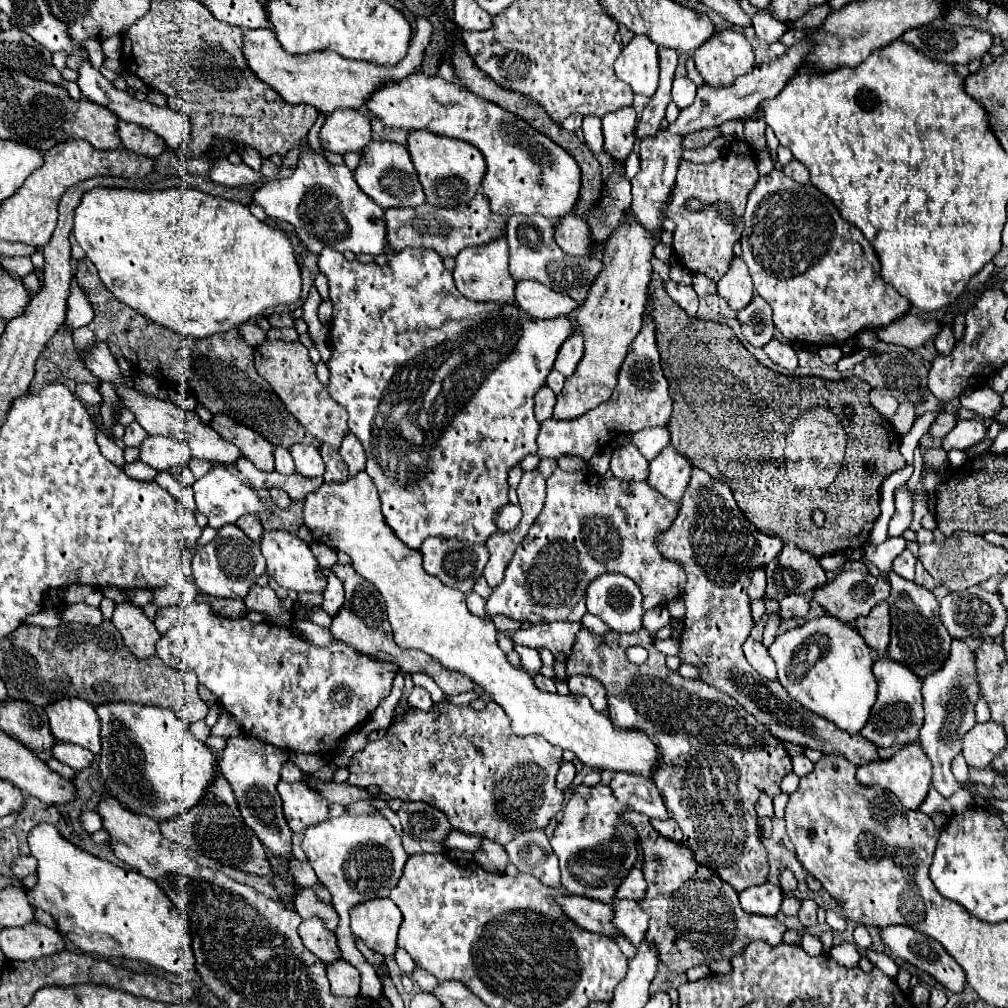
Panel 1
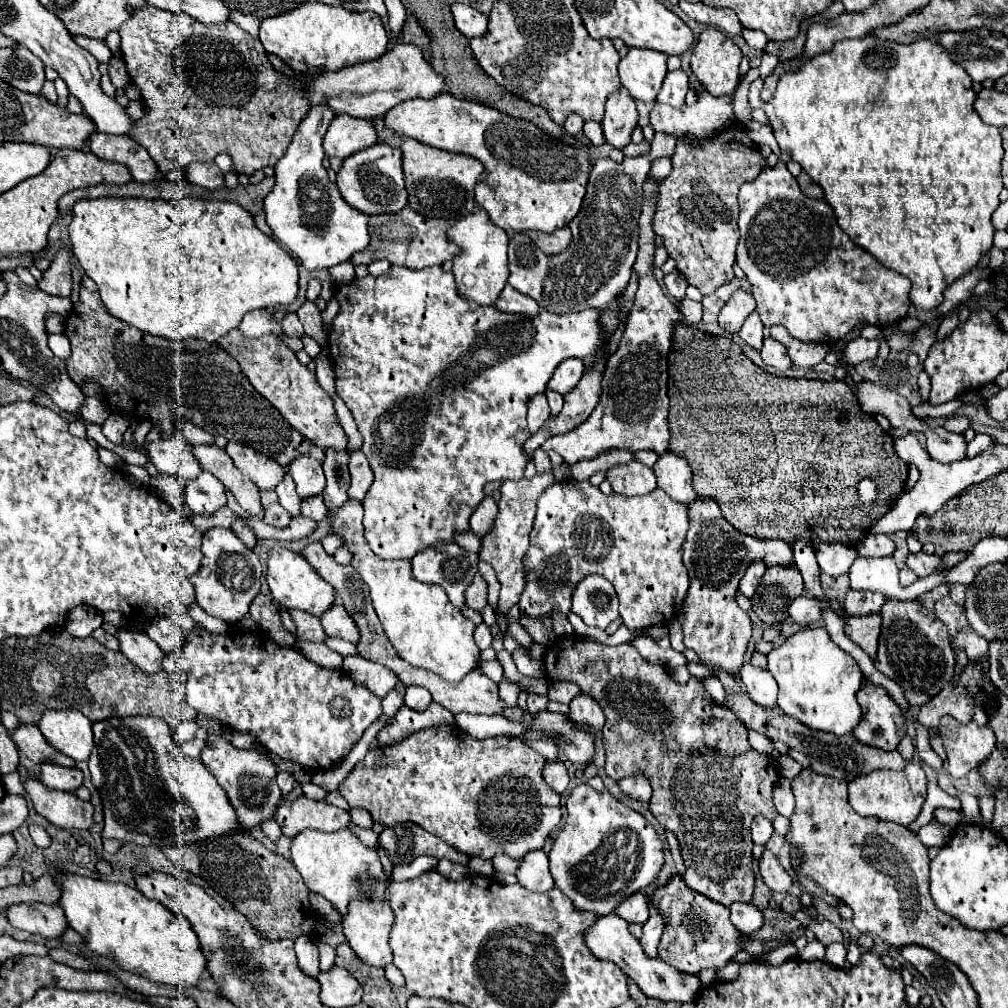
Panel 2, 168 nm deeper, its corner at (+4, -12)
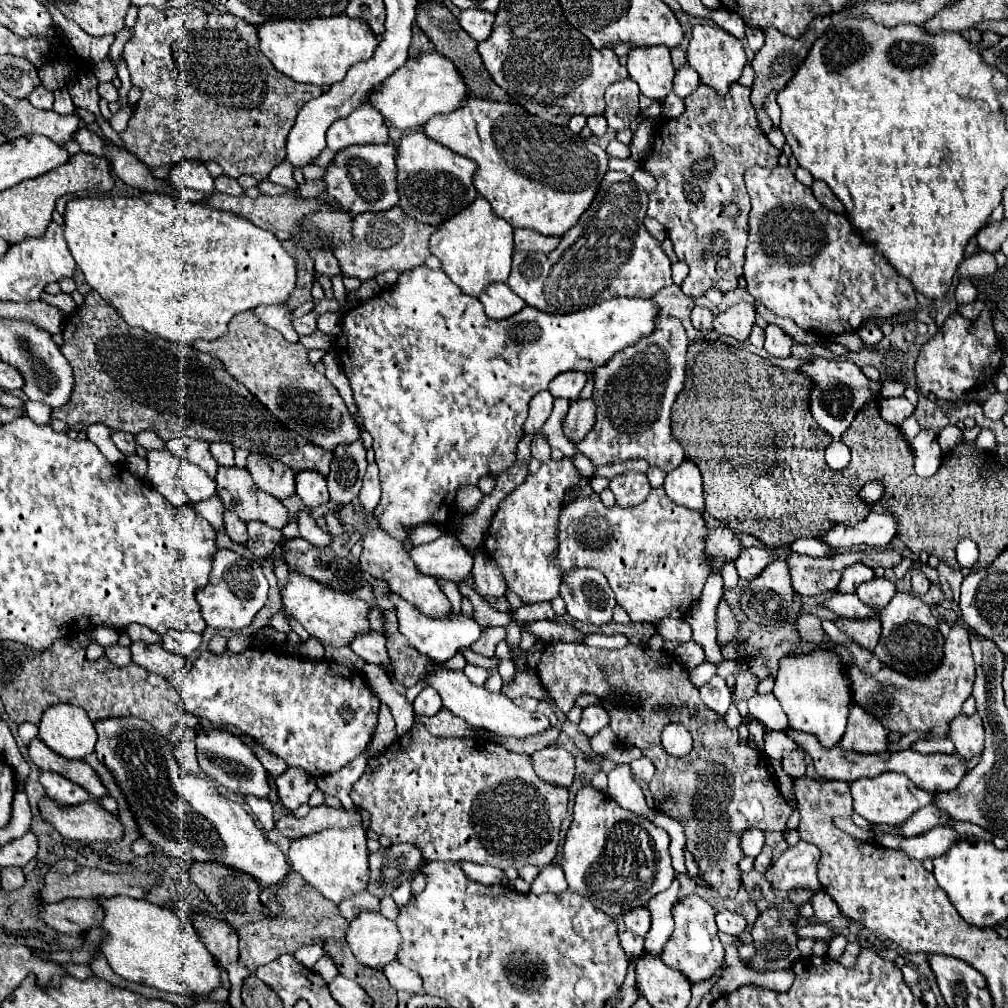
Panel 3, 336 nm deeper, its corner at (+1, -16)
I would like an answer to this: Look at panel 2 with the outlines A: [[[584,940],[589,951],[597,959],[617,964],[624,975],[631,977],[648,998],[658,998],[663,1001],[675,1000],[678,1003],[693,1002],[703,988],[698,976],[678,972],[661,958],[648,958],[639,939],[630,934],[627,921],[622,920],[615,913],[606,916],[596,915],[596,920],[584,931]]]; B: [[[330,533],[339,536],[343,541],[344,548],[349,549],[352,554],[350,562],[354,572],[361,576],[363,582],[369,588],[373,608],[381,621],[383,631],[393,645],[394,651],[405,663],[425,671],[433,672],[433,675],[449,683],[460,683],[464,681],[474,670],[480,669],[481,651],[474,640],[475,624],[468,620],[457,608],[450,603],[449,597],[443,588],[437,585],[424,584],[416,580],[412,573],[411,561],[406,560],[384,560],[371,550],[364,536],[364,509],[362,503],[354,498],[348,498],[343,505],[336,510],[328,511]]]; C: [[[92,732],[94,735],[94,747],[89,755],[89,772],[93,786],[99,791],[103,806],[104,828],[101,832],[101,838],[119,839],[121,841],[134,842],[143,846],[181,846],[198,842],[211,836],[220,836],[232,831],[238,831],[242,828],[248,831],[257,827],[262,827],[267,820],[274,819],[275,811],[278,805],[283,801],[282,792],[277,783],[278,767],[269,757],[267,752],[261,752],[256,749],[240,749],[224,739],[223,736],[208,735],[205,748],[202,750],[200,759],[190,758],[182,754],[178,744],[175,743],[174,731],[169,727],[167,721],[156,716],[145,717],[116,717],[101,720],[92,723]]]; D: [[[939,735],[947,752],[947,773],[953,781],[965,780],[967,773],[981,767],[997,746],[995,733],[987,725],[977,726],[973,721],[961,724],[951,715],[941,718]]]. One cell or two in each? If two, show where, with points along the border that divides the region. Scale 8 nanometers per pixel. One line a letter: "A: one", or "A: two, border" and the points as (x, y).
A: one
B: one
C: two, border (200, 758), (200, 761), (225, 792), (236, 815), (236, 819), (243, 827)
D: one

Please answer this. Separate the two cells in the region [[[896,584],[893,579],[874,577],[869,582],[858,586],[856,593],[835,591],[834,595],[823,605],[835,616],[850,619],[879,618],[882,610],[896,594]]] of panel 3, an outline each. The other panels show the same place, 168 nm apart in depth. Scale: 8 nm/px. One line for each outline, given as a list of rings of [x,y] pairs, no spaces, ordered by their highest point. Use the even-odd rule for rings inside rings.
[[[874,577],[869,582],[864,582],[858,586],[856,594],[860,601],[864,604],[877,608],[877,611],[882,610],[896,594],[896,584],[893,579],[882,577]]]
[[[835,591],[834,595],[823,605],[835,616],[850,619],[879,618],[877,608],[872,608],[864,601],[860,601],[856,593],[844,593]]]

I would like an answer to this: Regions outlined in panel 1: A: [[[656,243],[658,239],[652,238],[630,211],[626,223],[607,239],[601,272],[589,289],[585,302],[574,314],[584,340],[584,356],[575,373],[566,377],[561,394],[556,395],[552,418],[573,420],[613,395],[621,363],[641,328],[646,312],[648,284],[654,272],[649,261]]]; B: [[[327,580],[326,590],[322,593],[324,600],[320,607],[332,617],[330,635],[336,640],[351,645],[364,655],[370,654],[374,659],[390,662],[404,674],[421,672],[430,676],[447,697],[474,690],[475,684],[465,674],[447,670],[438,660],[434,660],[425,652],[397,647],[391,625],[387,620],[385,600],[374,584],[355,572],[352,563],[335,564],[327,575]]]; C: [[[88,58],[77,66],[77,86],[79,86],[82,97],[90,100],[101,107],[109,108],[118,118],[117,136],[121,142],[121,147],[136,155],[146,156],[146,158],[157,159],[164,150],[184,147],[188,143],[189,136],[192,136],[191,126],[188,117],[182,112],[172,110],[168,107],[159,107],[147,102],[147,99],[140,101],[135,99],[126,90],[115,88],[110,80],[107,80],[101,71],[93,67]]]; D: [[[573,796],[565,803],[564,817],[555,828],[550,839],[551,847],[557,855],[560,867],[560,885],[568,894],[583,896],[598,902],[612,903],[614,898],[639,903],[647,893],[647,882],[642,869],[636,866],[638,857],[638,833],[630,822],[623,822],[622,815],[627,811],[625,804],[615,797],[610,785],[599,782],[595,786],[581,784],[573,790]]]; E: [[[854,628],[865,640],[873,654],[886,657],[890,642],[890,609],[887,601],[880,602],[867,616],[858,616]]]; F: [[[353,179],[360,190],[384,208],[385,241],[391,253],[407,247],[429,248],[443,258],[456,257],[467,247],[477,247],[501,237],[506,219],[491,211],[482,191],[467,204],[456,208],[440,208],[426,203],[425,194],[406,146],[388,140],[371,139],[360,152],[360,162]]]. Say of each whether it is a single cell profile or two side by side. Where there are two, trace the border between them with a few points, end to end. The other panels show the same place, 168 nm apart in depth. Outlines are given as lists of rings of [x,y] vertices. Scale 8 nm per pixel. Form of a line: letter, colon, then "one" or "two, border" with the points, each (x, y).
A: one
B: two, border (332, 570), (343, 586), (344, 597), (340, 609), (332, 617)
C: two, border (118, 120), (131, 121), (154, 132), (167, 147)
D: two, border (635, 866), (621, 881), (614, 897)
E: one
F: two, border (425, 203), (423, 202), (415, 206), (398, 206), (384, 209)

